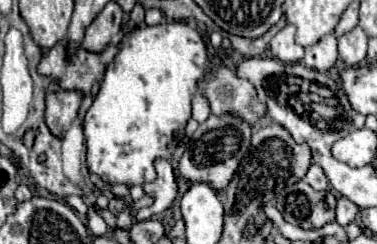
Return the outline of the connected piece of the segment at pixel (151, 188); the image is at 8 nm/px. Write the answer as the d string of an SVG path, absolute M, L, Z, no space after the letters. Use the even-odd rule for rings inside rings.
M157 160L155 162L157 168L157 180L151 184L145 184L143 190L145 194L153 196L153 206L141 210L135 220L145 220L145 218L153 218L161 212L165 212L167 208L173 206L173 200L177 198L177 176L173 172L173 166L167 160Z

